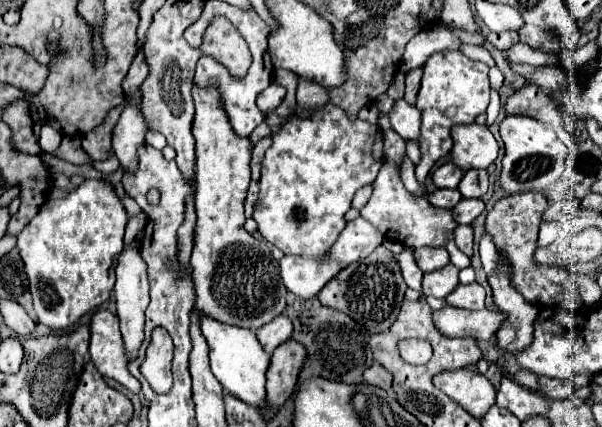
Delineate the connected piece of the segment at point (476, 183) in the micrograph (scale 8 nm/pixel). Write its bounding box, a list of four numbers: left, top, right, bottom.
[457,169,489,198]

